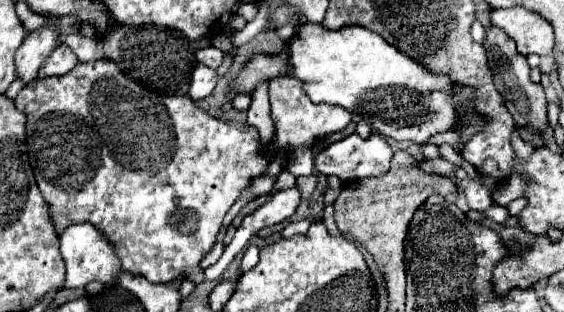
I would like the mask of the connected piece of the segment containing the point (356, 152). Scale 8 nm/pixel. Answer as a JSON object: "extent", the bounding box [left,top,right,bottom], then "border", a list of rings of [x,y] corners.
{"extent":[315,132,393,182],"border":[[[357,132],[331,144],[329,148],[325,148],[317,158],[315,158],[315,166],[317,166],[317,174],[327,174],[327,176],[339,176],[343,182],[349,180],[357,180],[357,178],[375,178],[375,176],[383,176],[389,170],[389,162],[391,162],[393,150],[389,148],[387,140],[373,132],[369,138],[361,138]]]}

